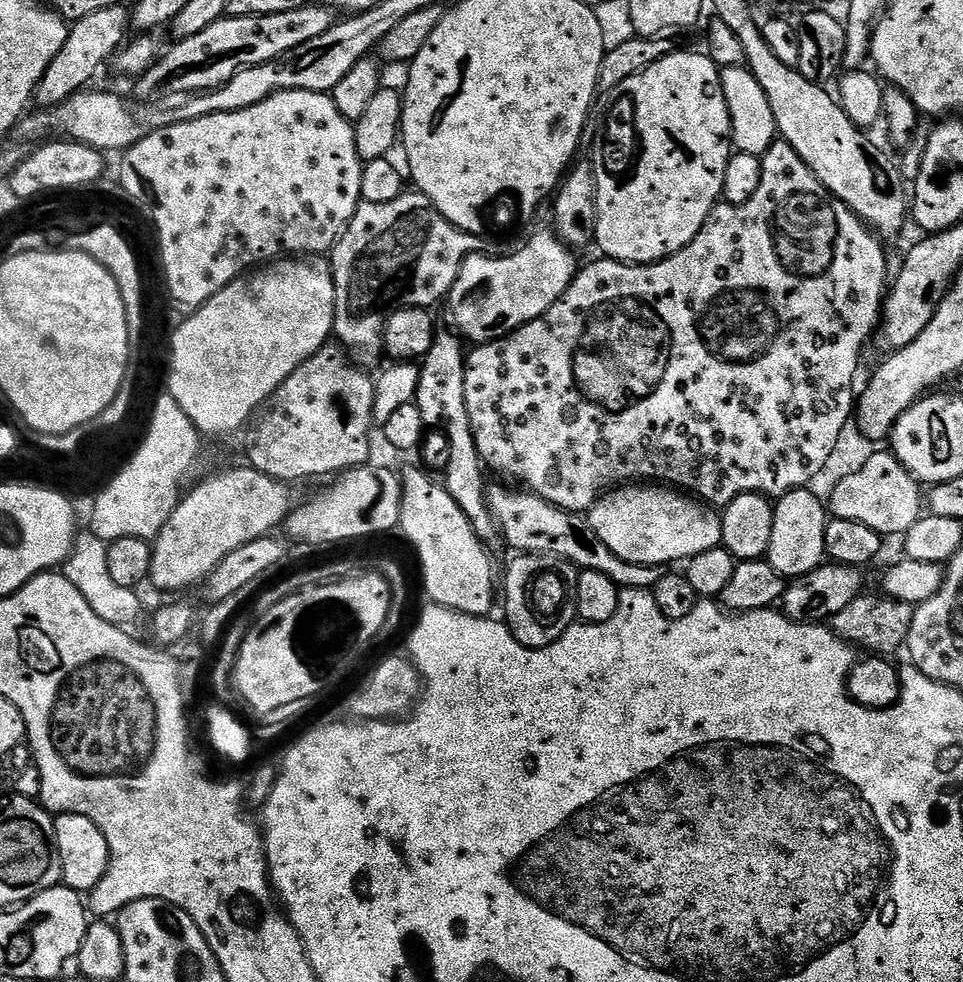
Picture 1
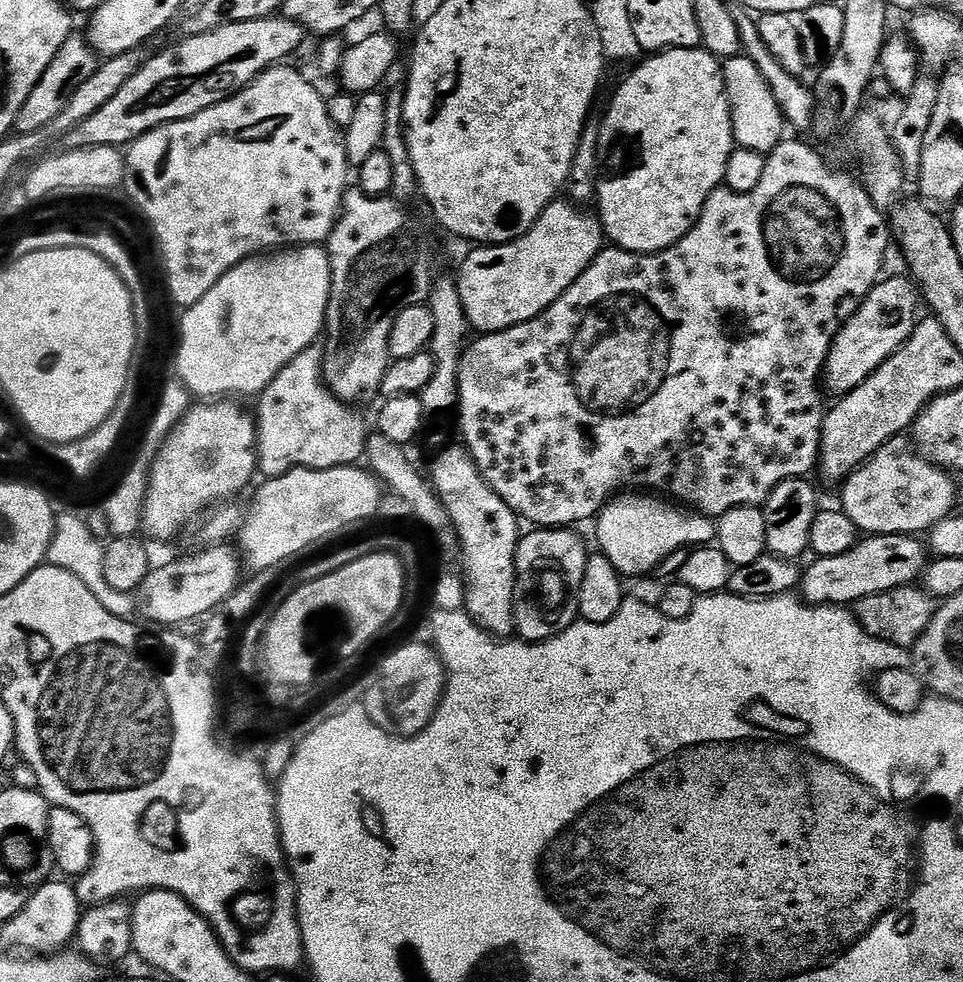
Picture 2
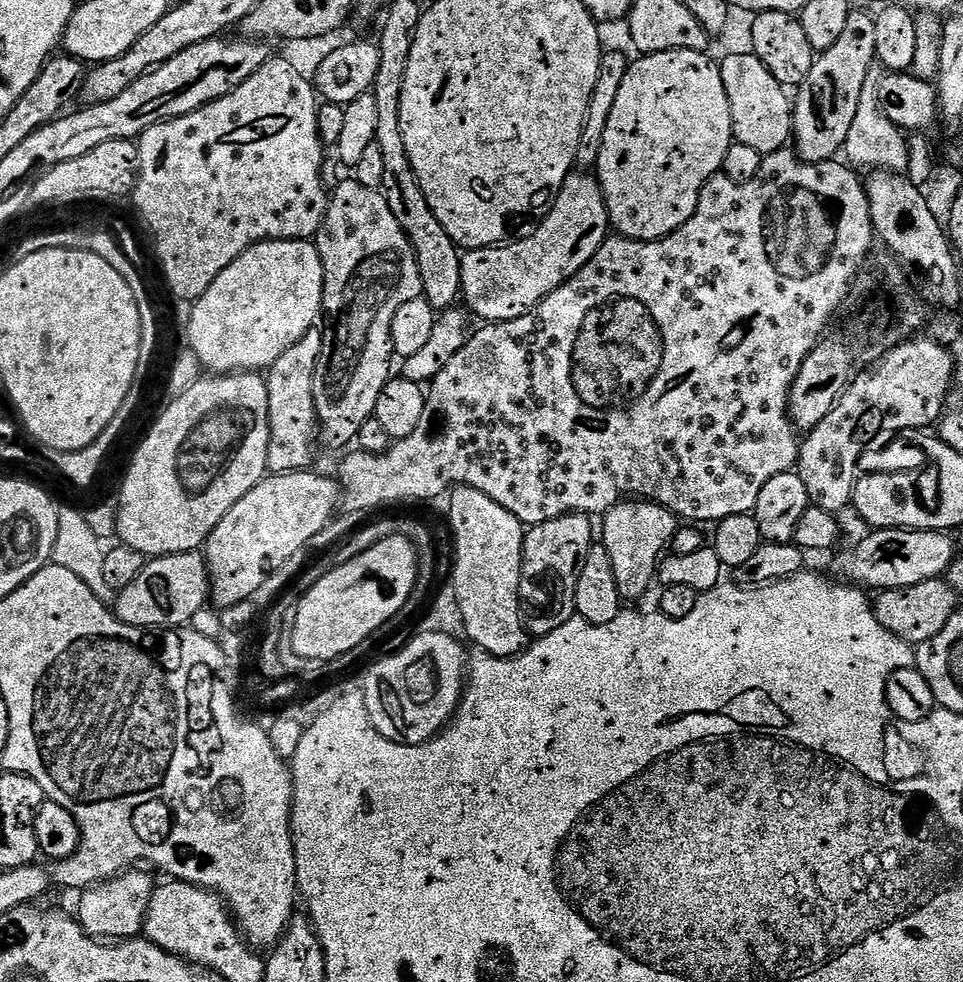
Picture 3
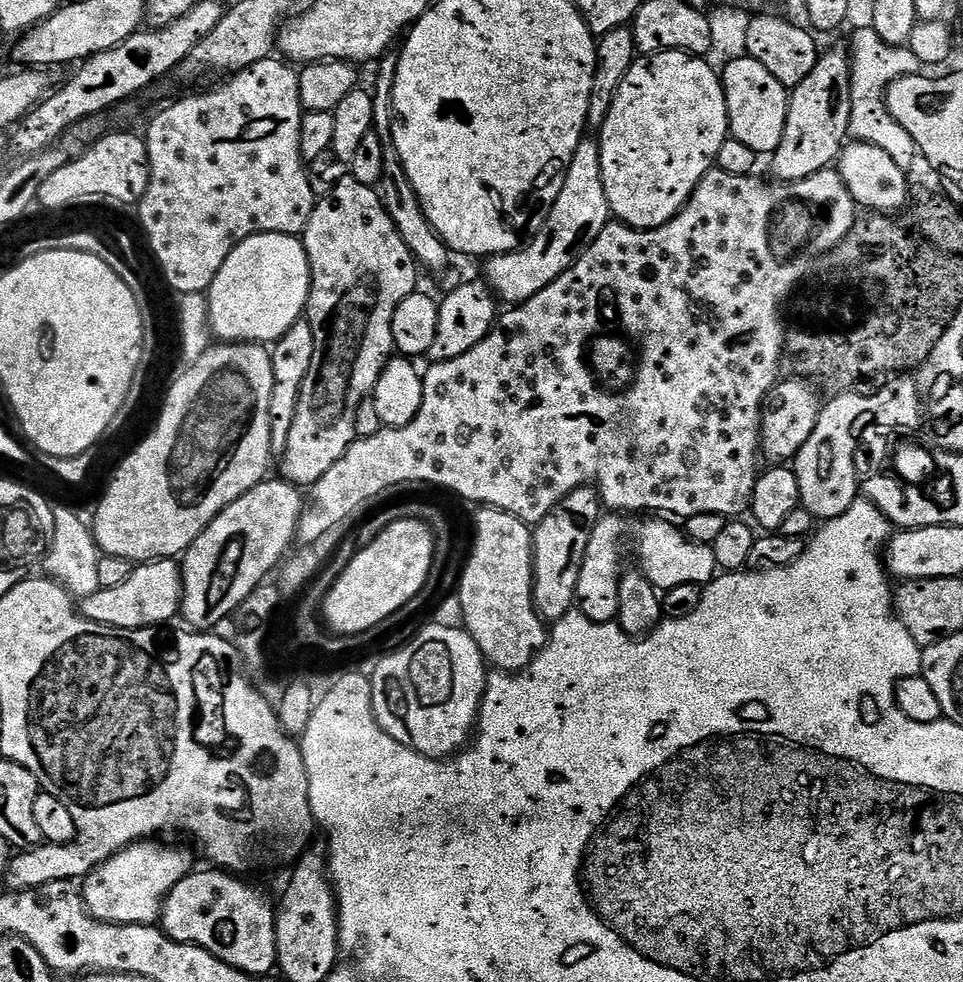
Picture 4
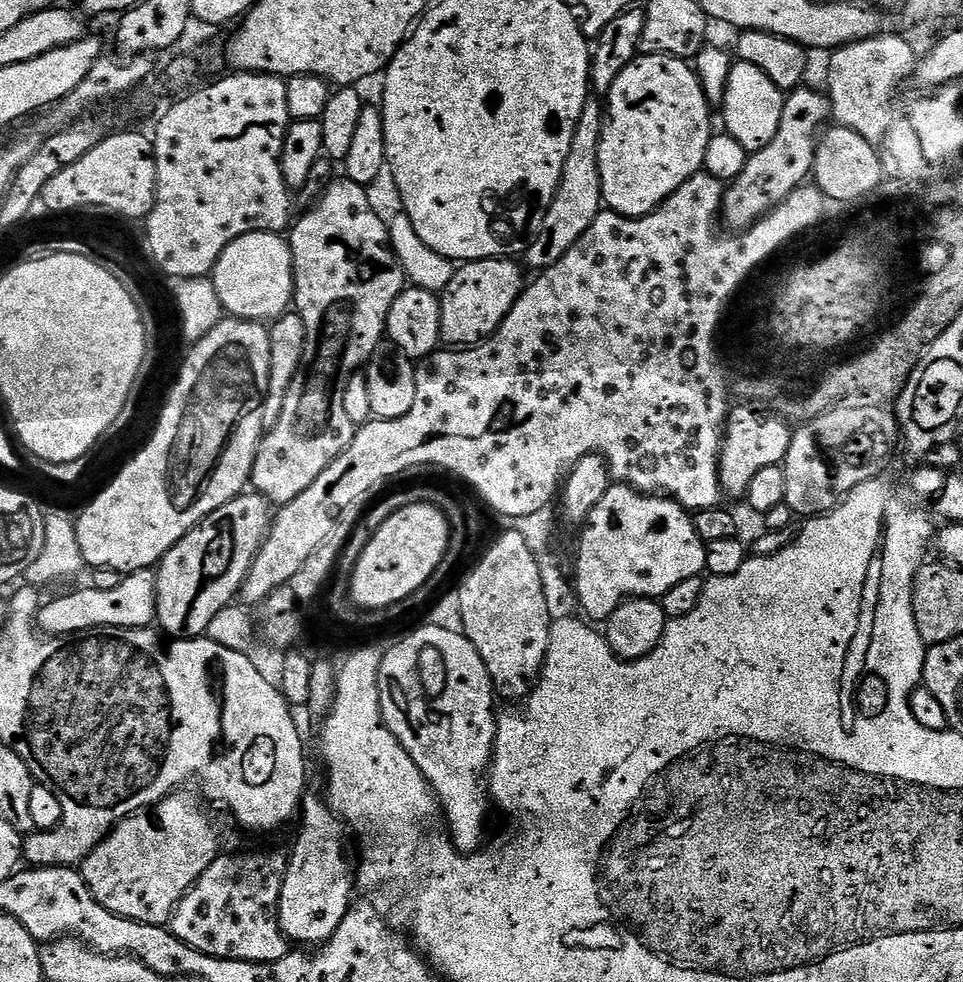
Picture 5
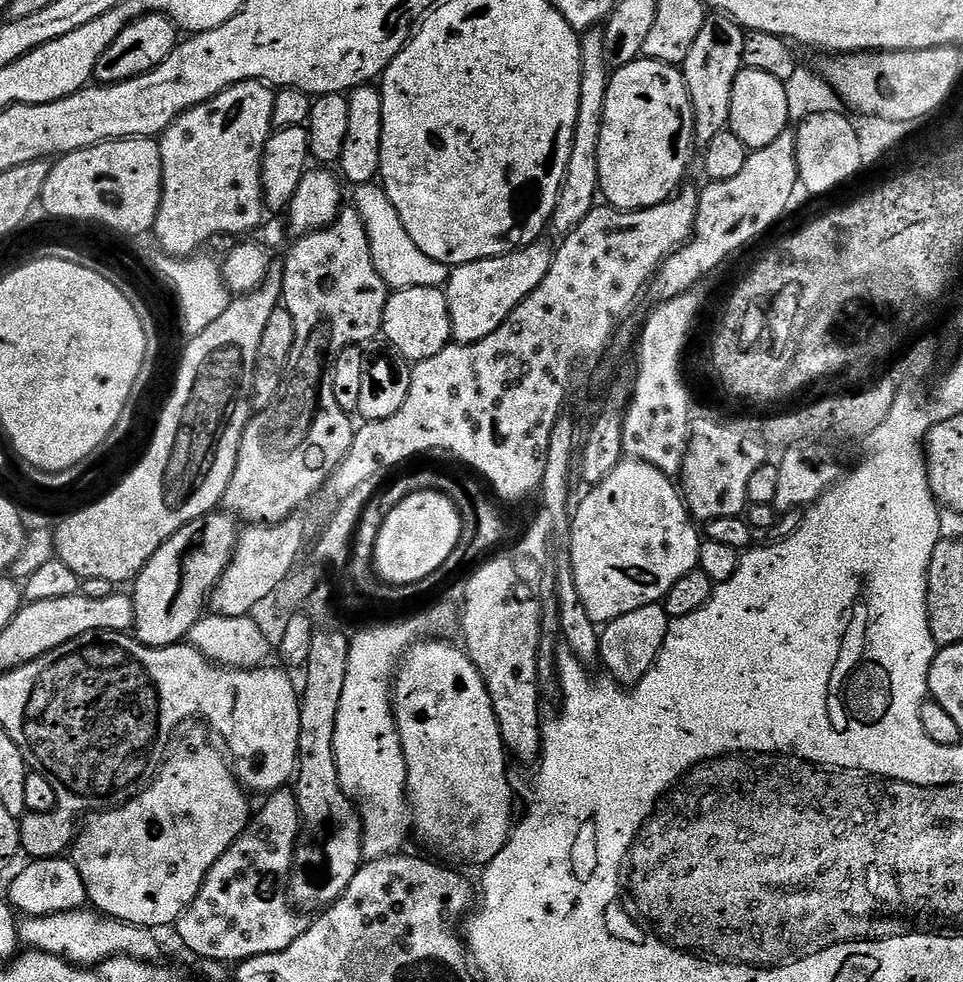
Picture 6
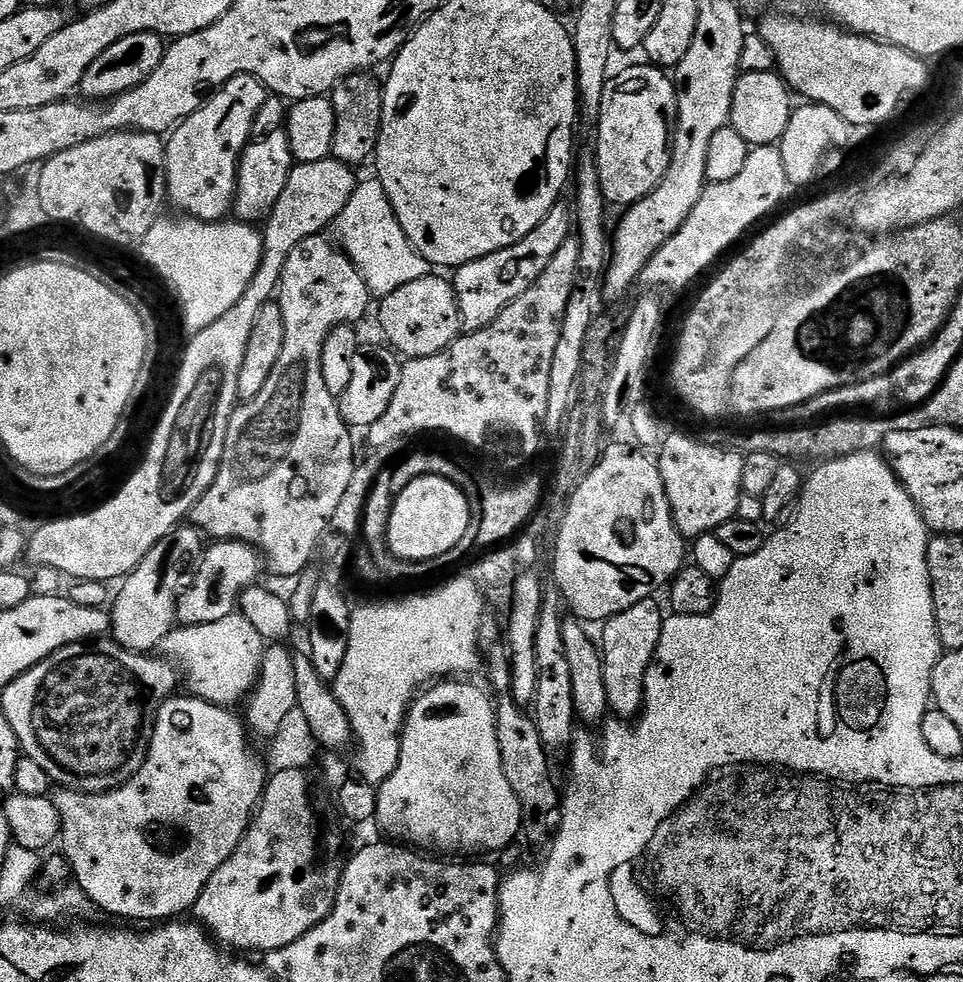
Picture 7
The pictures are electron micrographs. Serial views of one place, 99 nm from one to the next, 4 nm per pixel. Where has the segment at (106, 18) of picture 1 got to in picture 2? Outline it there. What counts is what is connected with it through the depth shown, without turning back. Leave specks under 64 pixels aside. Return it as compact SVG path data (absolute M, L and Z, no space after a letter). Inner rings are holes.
M73 34L70 38L66 38L66 42L62 42L62 47L59 48L54 62L50 62L50 66L46 66L46 74L42 74L42 78L38 78L34 90L30 90L30 98L26 98L26 102L22 102L22 110L18 110L15 131L19 134L34 134L38 130L48 128L50 122L54 122L54 118L58 118L58 114L62 114L62 110L66 110L70 98L74 98L75 92L78 91L78 86L82 86L85 82L90 82L90 78L94 78L94 70L98 70L100 63L102 63L101 57L89 44L87 35Z

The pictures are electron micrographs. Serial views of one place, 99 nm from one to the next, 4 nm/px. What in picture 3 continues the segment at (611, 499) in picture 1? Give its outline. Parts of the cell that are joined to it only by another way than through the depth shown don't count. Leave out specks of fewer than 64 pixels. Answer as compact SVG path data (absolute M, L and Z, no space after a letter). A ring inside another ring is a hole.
M632 498L609 508L603 513L602 520L602 543L608 552L610 566L614 570L614 582L620 591L621 601L640 600L647 594L652 580L654 584L657 579L658 565L674 538L678 518L661 504L654 504L651 500L643 498Z

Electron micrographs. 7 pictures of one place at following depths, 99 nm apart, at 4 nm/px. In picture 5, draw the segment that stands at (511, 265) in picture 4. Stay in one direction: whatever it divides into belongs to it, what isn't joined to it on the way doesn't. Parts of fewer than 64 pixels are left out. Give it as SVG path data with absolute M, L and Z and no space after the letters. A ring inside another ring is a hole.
M589 98L586 106L582 110L582 114L578 118L578 126L574 130L574 142L570 142L570 154L566 158L566 166L562 170L562 178L560 185L556 191L554 202L550 206L550 210L546 214L546 218L542 222L542 230L536 235L534 241L526 253L528 259L527 267L529 269L543 270L554 266L554 262L558 262L566 254L566 250L570 250L570 246L574 246L574 242L578 242L578 238L582 238L582 234L586 234L586 230L590 230L590 226L594 222L596 215L602 211L602 186L600 185L600 167L598 166L598 146L600 145L600 135L604 129L605 109L596 101L596 98Z

